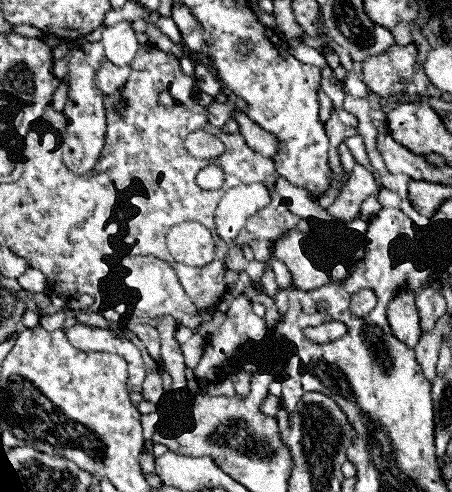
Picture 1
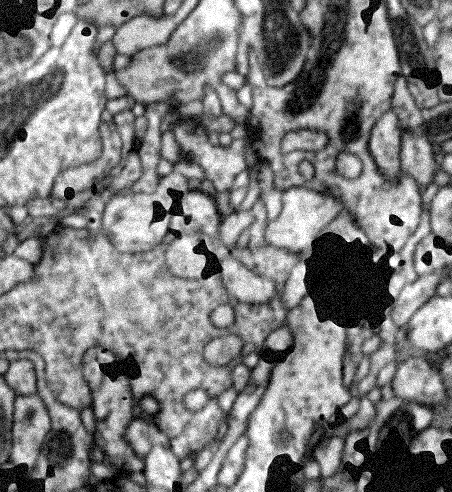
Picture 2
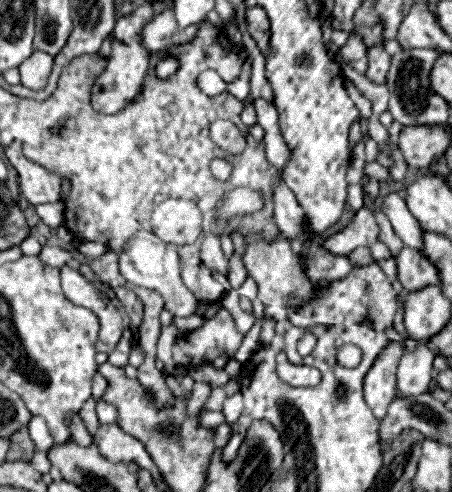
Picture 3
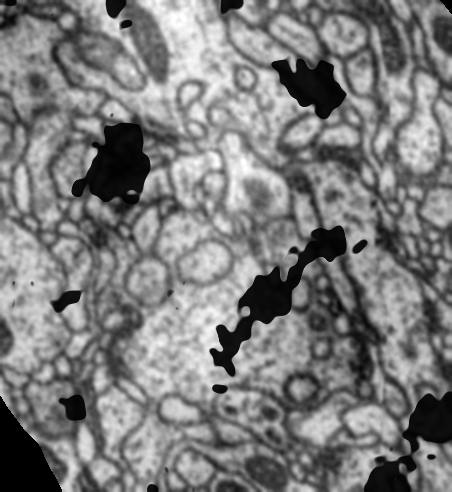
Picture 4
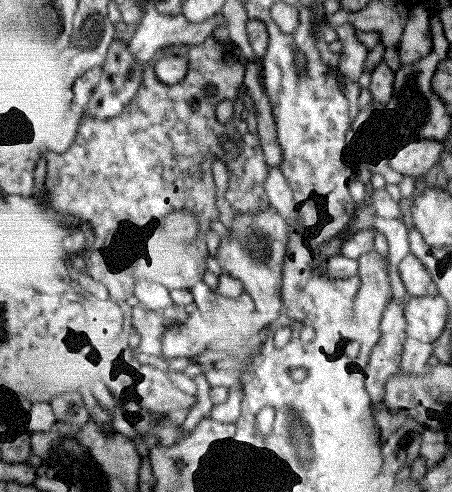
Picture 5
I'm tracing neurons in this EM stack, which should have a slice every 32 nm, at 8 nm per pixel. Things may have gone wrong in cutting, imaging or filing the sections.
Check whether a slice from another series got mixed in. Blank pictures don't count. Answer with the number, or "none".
none

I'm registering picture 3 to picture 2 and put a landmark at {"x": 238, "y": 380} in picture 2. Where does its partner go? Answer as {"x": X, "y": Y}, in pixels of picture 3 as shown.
{"x": 249, "y": 109}

